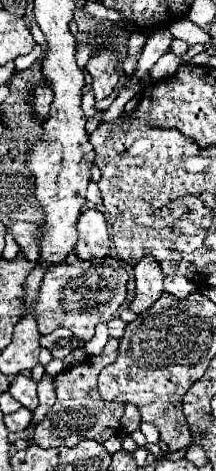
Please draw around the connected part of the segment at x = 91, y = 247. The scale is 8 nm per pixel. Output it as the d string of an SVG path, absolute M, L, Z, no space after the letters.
M86 210L78 218L78 244L76 254L82 260L104 258L110 254L110 234L106 218L100 210Z

